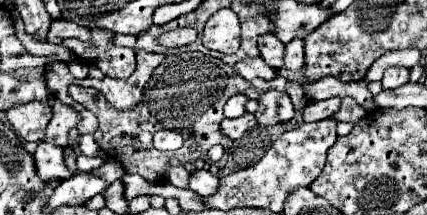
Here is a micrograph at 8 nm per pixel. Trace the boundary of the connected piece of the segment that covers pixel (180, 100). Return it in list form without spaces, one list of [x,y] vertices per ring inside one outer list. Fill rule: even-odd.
[[[185,51],[179,55],[169,55],[151,75],[149,85],[145,87],[145,93],[141,101],[127,111],[113,109],[105,97],[97,89],[87,89],[79,85],[69,85],[69,95],[95,113],[99,119],[99,127],[93,133],[97,145],[113,159],[117,159],[125,173],[137,173],[151,185],[165,183],[167,181],[167,169],[177,165],[183,167],[185,163],[195,163],[197,159],[207,159],[207,149],[211,145],[223,145],[226,153],[231,148],[231,139],[225,137],[219,129],[219,123],[223,119],[223,105],[227,99],[235,93],[242,93],[249,99],[258,100],[263,93],[275,89],[287,93],[289,81],[285,77],[275,77],[271,83],[263,79],[245,81],[231,65],[223,63],[221,59],[215,59],[211,55],[205,55],[201,51]],[[159,129],[171,129],[179,131],[185,139],[185,145],[197,143],[201,149],[195,153],[189,153],[187,149],[175,151],[175,153],[161,153],[153,147],[153,135]]]

